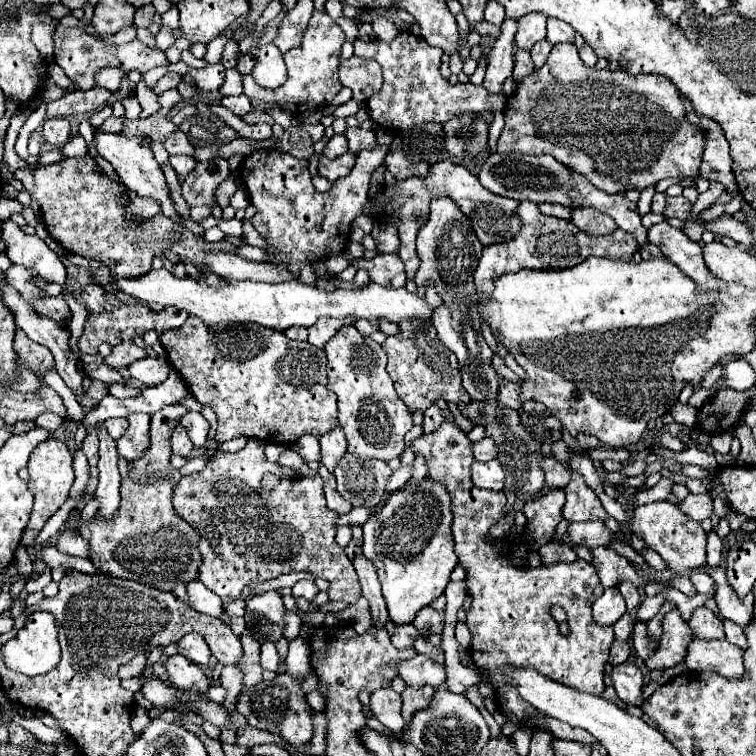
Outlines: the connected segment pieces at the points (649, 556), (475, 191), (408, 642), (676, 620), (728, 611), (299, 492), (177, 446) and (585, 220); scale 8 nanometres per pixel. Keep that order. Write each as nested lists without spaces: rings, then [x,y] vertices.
[[[643,548],[642,550],[637,551],[645,560],[645,562],[655,570],[663,571],[664,569],[667,569],[667,565],[665,565],[665,562],[661,558],[661,556],[656,553],[654,550],[650,548]]]
[[[441,161],[435,163],[429,169],[427,177],[409,177],[405,181],[397,181],[393,187],[385,187],[385,191],[371,201],[371,211],[373,215],[377,213],[379,217],[385,217],[389,223],[393,223],[399,231],[399,239],[401,239],[401,249],[399,249],[399,257],[405,264],[407,277],[411,280],[415,278],[415,273],[420,265],[417,251],[415,251],[415,237],[421,225],[421,217],[429,217],[429,201],[431,197],[451,197],[459,209],[463,213],[467,213],[479,241],[483,245],[495,245],[495,243],[503,243],[513,239],[519,229],[521,229],[521,221],[515,213],[515,209],[519,207],[519,201],[515,199],[507,199],[507,197],[499,197],[491,191],[487,191],[479,179],[467,171],[461,165],[455,165],[451,161]]]
[[[395,625],[395,633],[391,635],[391,641],[397,649],[409,649],[413,647],[413,641],[417,635],[419,633],[413,625]]]
[[[677,609],[669,611],[663,621],[663,635],[659,639],[659,647],[651,657],[645,659],[647,669],[653,671],[675,667],[685,657],[689,643],[691,643],[689,625],[679,617]]]
[[[715,567],[715,569],[705,569],[717,583],[717,593],[715,593],[715,601],[719,607],[719,613],[725,619],[731,619],[735,623],[739,623],[741,627],[751,623],[753,617],[753,595],[747,595],[745,599],[739,599],[731,585],[727,583],[725,577],[725,569],[723,567]]]
[[[249,439],[249,443],[237,453],[219,453],[215,455],[207,467],[199,473],[181,477],[177,487],[173,489],[173,507],[175,511],[193,525],[199,533],[199,581],[217,593],[223,605],[239,599],[245,585],[249,581],[267,581],[275,579],[283,573],[307,571],[313,577],[327,579],[331,583],[329,597],[331,601],[355,603],[361,597],[361,585],[353,563],[345,555],[345,551],[335,543],[335,521],[337,513],[327,509],[323,495],[323,479],[315,477],[281,477],[281,483],[273,491],[261,489],[259,481],[263,473],[281,475],[279,463],[269,463],[265,457],[265,441]]]
[[[177,425],[175,431],[173,431],[173,437],[171,437],[171,451],[177,453],[177,455],[181,455],[181,457],[189,457],[191,451],[193,451],[193,443],[189,441],[187,431],[185,431],[181,425]]]
[[[587,207],[573,209],[571,221],[573,221],[573,225],[577,225],[579,229],[583,229],[589,235],[605,235],[617,227],[611,217],[607,217],[605,213],[599,213],[597,209],[587,209]]]

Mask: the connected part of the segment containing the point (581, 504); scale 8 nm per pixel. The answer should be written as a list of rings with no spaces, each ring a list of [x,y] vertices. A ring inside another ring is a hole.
[[[569,469],[573,479],[565,487],[567,493],[567,503],[563,507],[563,517],[567,521],[605,521],[609,515],[603,509],[599,497],[595,495],[593,489],[589,489],[583,481],[583,477]]]

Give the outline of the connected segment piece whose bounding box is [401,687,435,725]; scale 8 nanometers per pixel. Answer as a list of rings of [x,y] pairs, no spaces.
[[[423,687],[423,689],[405,689],[401,693],[403,697],[403,719],[405,719],[405,725],[409,725],[411,717],[419,711],[419,709],[425,709],[433,697],[435,689],[433,687]]]

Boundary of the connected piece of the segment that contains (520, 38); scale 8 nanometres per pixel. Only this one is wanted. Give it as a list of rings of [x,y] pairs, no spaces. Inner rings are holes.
[[[527,13],[519,21],[515,43],[519,49],[531,49],[539,39],[545,39],[547,17],[543,13]]]

